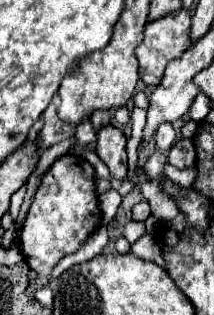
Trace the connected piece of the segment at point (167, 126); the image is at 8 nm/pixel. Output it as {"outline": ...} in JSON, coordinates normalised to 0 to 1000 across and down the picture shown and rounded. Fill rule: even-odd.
{"outline":[[[757,390],[729,410],[729,460],[738,460],[738,473],[785,479],[813,454],[822,454],[822,416],[813,416],[804,390]]]}

